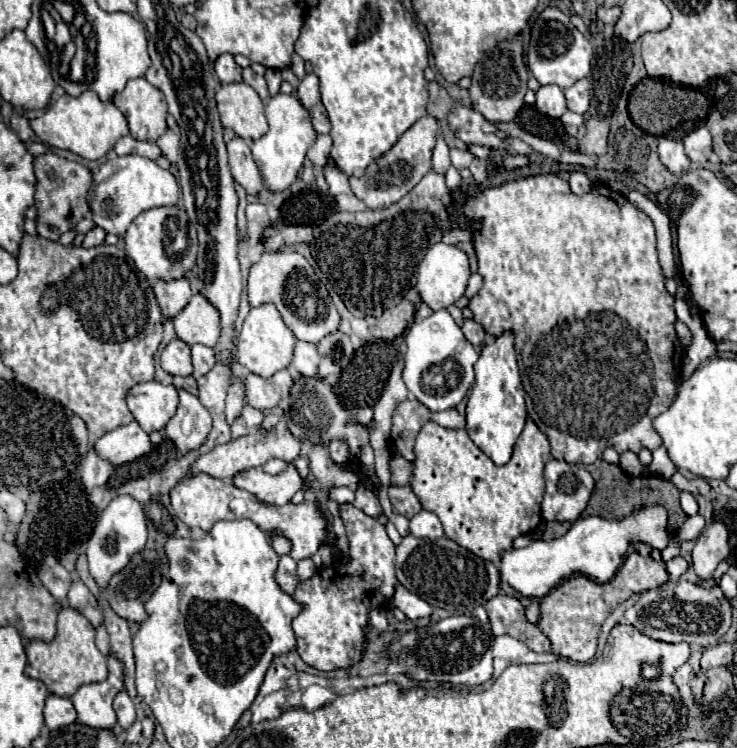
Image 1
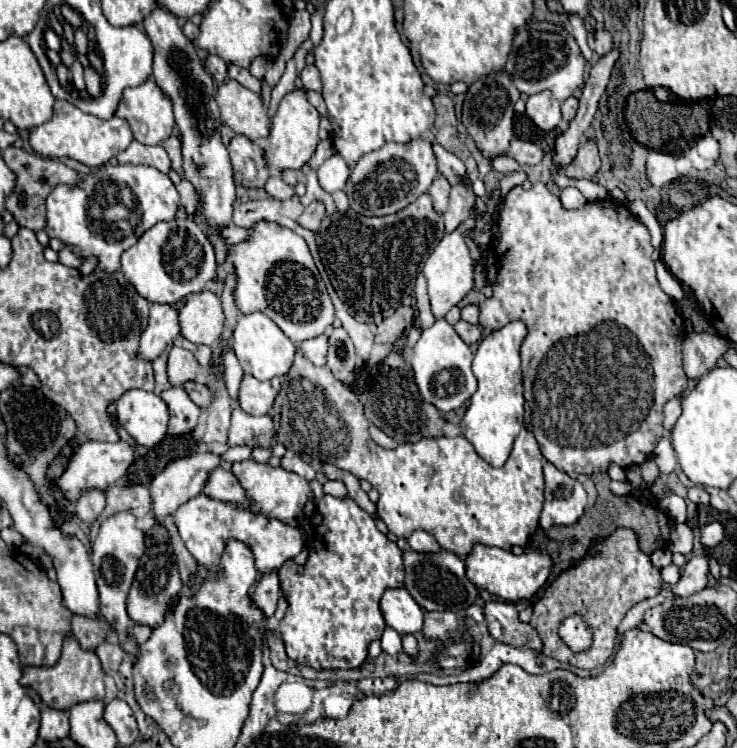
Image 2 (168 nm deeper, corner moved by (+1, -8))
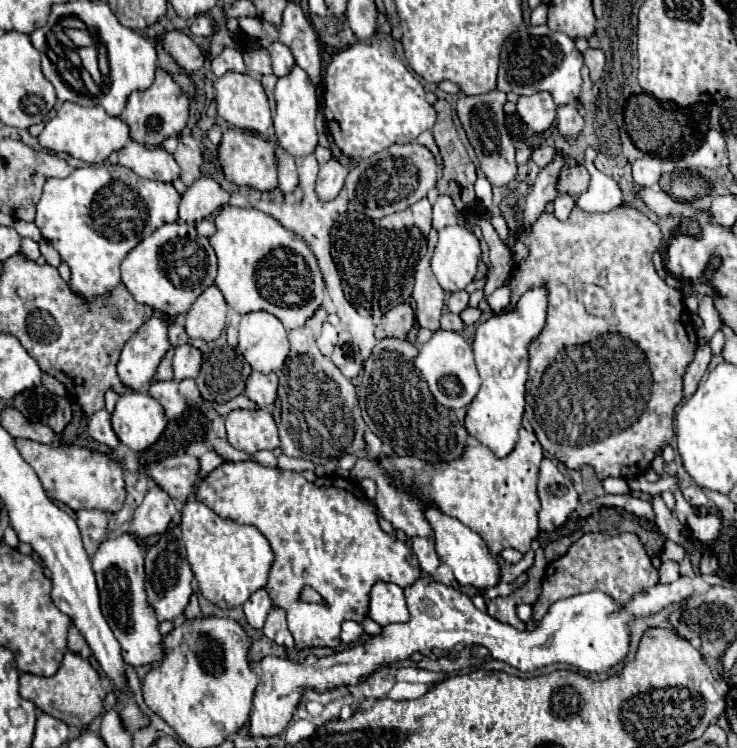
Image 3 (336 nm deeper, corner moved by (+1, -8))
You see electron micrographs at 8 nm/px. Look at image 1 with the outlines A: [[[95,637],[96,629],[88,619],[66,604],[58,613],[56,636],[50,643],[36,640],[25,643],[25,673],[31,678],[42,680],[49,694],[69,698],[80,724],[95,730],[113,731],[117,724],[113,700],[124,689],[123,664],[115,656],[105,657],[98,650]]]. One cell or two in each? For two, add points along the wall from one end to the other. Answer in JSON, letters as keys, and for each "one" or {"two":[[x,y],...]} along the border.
{"A":{"two":[[107,657],[107,676],[101,681],[80,685],[68,697]]}}

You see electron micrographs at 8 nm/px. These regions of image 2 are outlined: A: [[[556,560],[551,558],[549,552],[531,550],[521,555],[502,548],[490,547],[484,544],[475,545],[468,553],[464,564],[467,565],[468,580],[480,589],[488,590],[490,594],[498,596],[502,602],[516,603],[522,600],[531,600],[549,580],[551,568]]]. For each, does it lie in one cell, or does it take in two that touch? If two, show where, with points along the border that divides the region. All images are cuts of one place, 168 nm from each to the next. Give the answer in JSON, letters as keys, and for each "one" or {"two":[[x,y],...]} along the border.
{"A":"one"}

